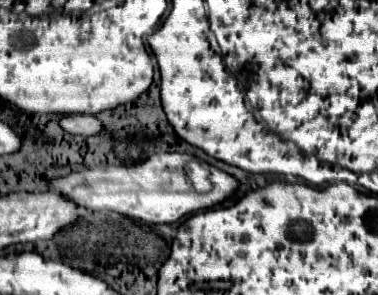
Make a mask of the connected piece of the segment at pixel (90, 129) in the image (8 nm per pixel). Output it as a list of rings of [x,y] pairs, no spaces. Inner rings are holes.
[[[74,114],[60,120],[60,126],[70,134],[82,134],[82,136],[94,136],[104,130],[104,124],[96,116],[86,114]]]

